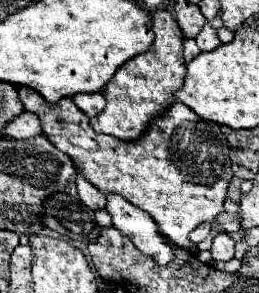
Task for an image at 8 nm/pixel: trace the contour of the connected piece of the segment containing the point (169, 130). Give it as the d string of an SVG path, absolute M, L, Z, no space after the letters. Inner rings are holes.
M18 88L24 110L34 112L44 128L48 140L68 154L76 168L102 192L114 192L124 196L134 206L148 212L158 224L162 236L187 250L196 250L188 241L188 234L203 222L214 222L224 212L224 200L232 168L228 160L226 136L220 132L220 124L202 120L194 110L182 102L174 102L170 112L156 118L148 132L134 142L124 142L114 136L96 134L90 128L90 118L72 102L62 98L56 104L44 100L42 94L34 94L32 88Z

